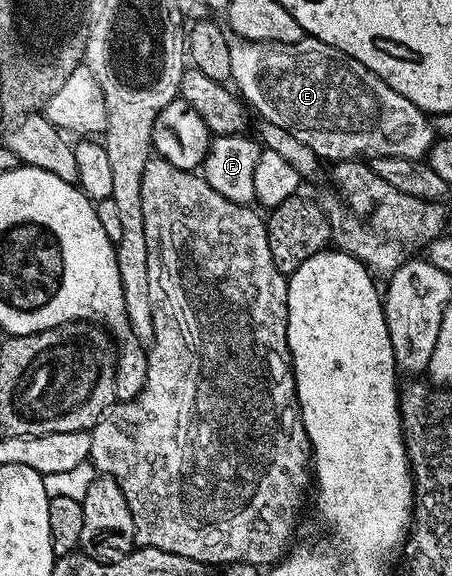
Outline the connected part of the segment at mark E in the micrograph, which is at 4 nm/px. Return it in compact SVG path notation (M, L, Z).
M233 37L230 38L229 48L231 49L231 79L232 82L237 82L235 87L242 100L244 100L254 112L257 110L259 113L258 116L260 116L262 120L271 122L274 125L279 125L279 127L285 129L287 133L291 133L292 137L298 138L304 145L310 146L321 161L326 161L326 159L329 159L328 161L353 161L358 157L380 157L382 155L421 161L428 156L429 148L432 147L435 142L435 132L430 123L430 116L426 114L426 112L419 110L411 101L407 101L407 97L403 97L403 93L395 93L395 89L391 89L378 75L371 73L367 69L367 65L355 61L347 53L343 53L323 41L312 37L303 37L298 43L256 43L250 39Z

